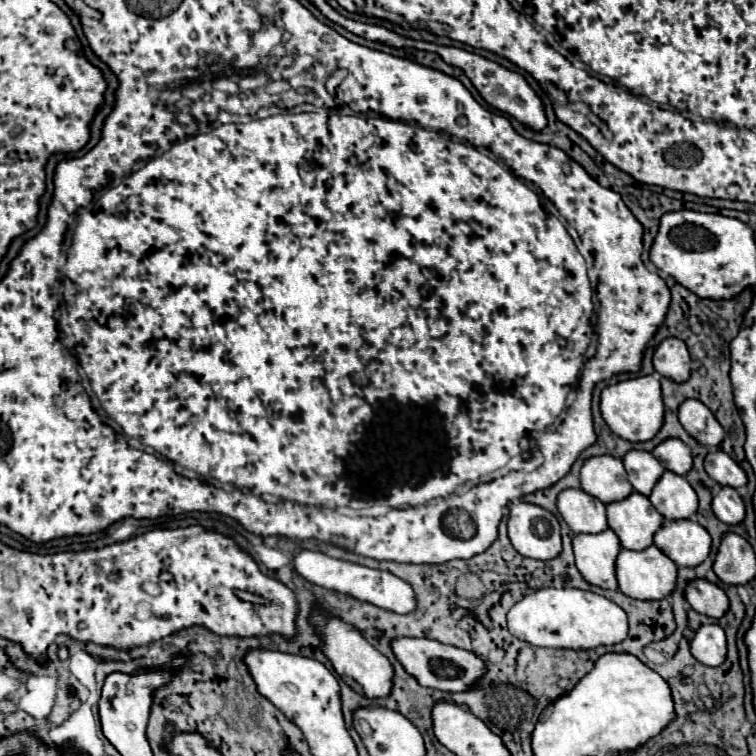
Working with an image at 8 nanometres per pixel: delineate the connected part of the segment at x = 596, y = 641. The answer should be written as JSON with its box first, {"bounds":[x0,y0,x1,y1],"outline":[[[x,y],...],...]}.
{"bounds":[507,588,627,650],"outline":[[[541,588],[521,602],[517,602],[507,614],[507,628],[519,640],[541,648],[569,648],[589,650],[597,646],[613,646],[627,638],[627,614],[611,600],[577,590],[577,588]]]}

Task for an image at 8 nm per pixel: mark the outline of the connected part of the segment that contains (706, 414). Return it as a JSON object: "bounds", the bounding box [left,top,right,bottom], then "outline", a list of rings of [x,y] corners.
{"bounds":[679,400,725,446],"outline":[[[685,400],[679,408],[679,422],[703,446],[719,446],[725,432],[713,412],[699,400]]]}

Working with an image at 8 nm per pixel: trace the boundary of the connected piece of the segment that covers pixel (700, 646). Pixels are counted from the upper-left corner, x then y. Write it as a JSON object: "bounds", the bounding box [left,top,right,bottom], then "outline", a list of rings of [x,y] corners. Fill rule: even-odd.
{"bounds":[691,624,727,668],"outline":[[[711,624],[711,626],[701,626],[693,640],[691,640],[691,654],[701,662],[711,668],[721,666],[725,656],[727,656],[727,638],[725,632]]]}

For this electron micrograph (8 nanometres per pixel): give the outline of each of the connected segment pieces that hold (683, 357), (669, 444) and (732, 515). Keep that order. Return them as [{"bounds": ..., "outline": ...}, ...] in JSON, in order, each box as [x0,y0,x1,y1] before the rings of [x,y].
[{"bounds":[653,338,691,382],"outline":[[[665,338],[653,354],[655,370],[675,382],[685,382],[691,376],[691,358],[683,340]]]},{"bounds":[653,438,693,476],"outline":[[[669,438],[665,442],[661,442],[655,450],[653,456],[663,464],[665,470],[671,470],[679,476],[685,476],[691,470],[693,458],[691,458],[691,450],[687,444],[683,444],[677,438]]]},{"bounds":[713,486,745,526],"outline":[[[723,486],[713,498],[713,512],[729,526],[741,524],[745,520],[745,504],[735,488]]]}]

